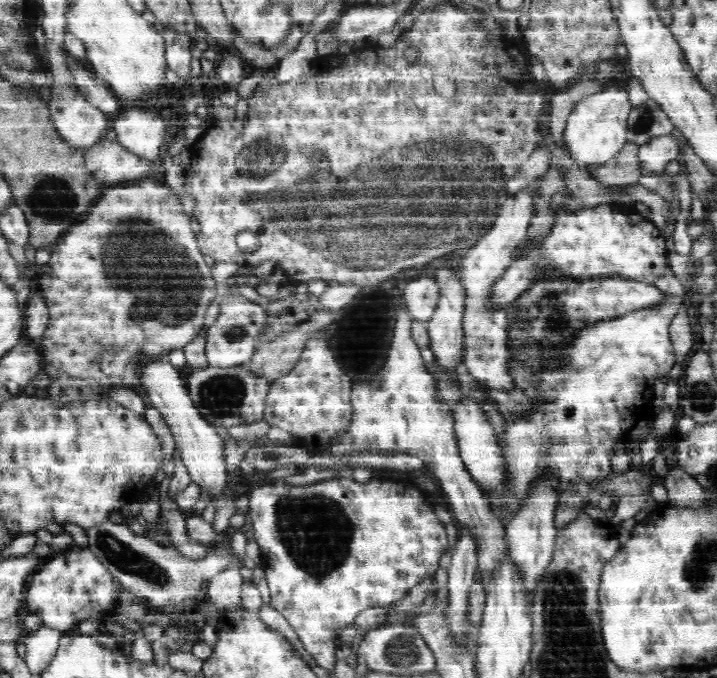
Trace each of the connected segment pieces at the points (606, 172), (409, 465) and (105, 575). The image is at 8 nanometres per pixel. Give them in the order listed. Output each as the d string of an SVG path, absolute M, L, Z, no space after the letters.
M627 141L622 146L620 154L616 154L608 162L600 164L598 168L586 164L583 166L584 171L588 171L588 175L592 175L596 181L610 189L621 189L636 185L642 172L644 172L640 166L640 161L638 161L638 148L637 144Z
M390 453L386 456L380 454L354 454L353 468L389 469L392 471L422 470L426 468L420 457L409 453Z
M88 548L68 549L57 552L46 560L46 564L36 570L28 584L23 604L29 614L42 620L42 626L56 628L63 634L75 632L82 620L99 618L115 608L116 597L120 595L121 583L101 567L99 558Z

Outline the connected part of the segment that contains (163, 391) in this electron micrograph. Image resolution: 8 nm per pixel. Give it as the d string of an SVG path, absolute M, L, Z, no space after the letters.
M167 357L162 360L152 360L142 366L143 386L147 393L144 395L146 402L158 409L164 422L170 427L176 444L180 460L187 468L192 482L202 484L200 490L210 490L216 496L224 492L224 486L228 484L226 474L226 462L224 462L225 440L222 440L213 424L210 424L192 402L186 383L180 378L178 369L174 368Z

